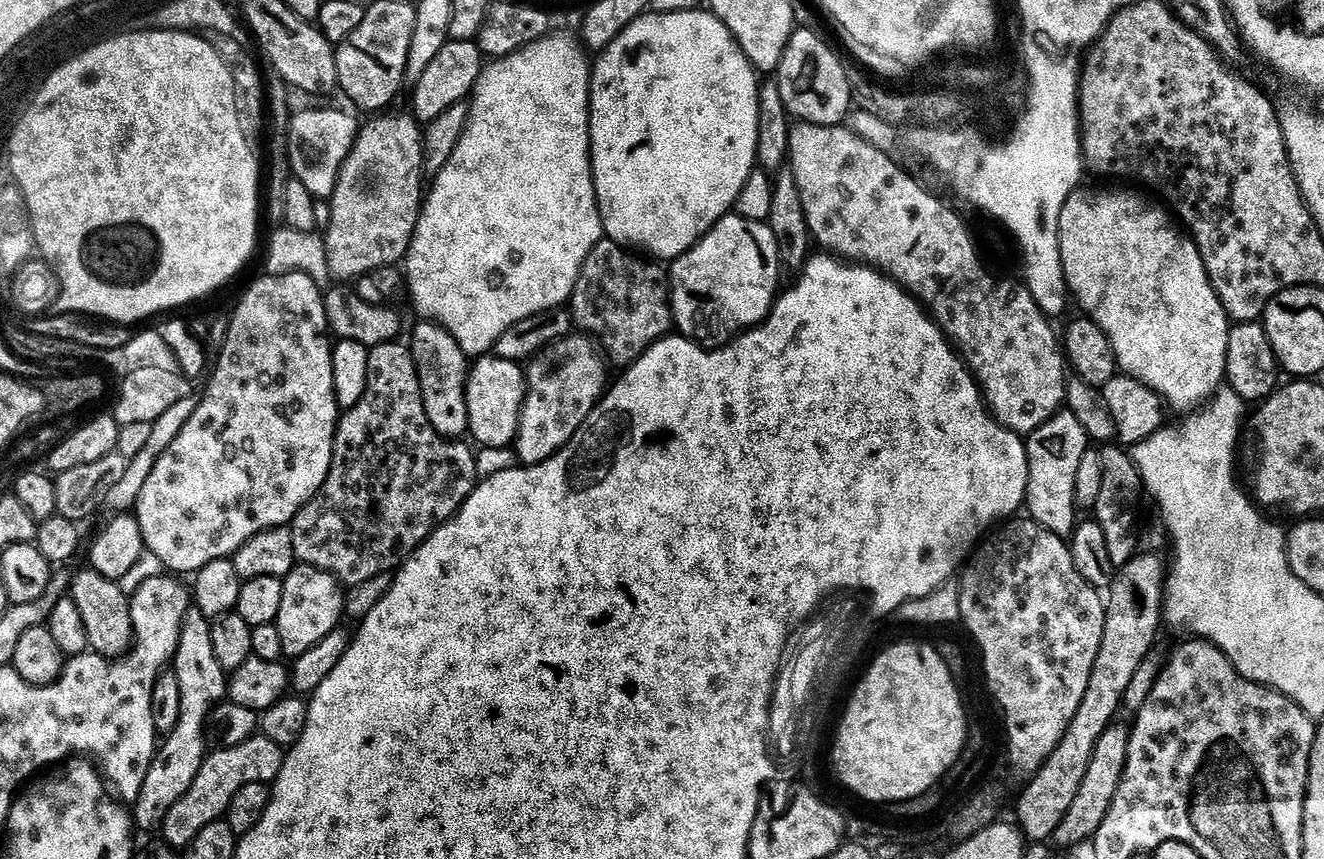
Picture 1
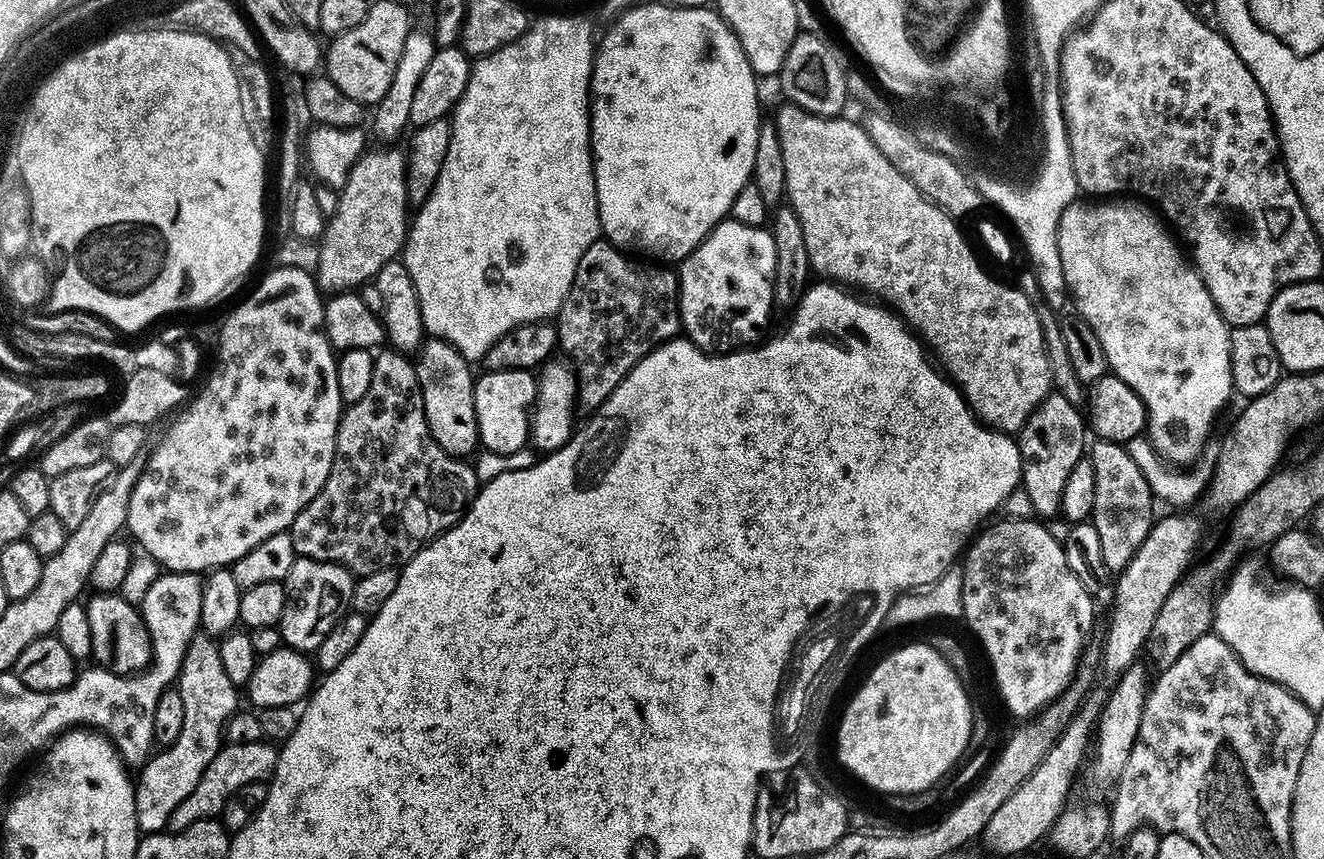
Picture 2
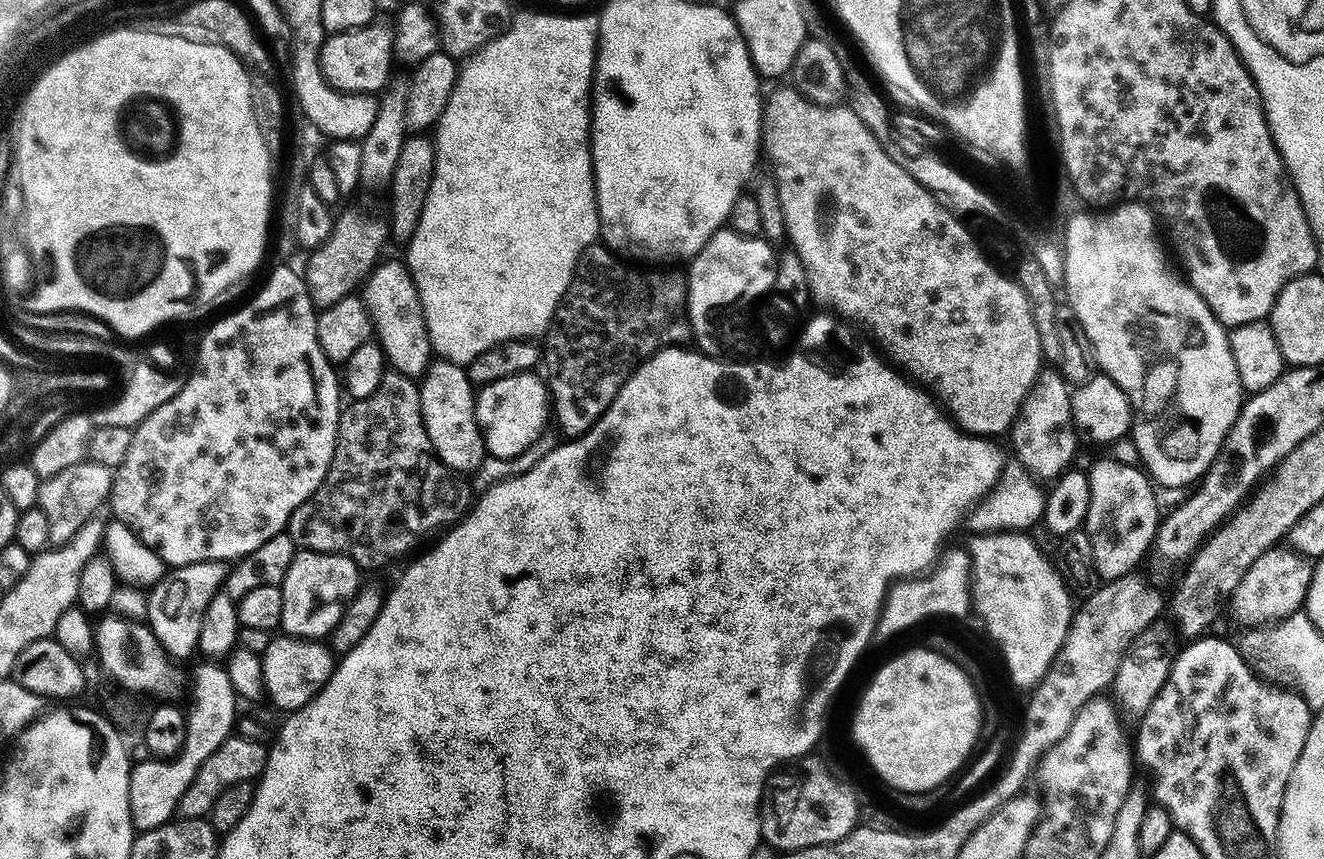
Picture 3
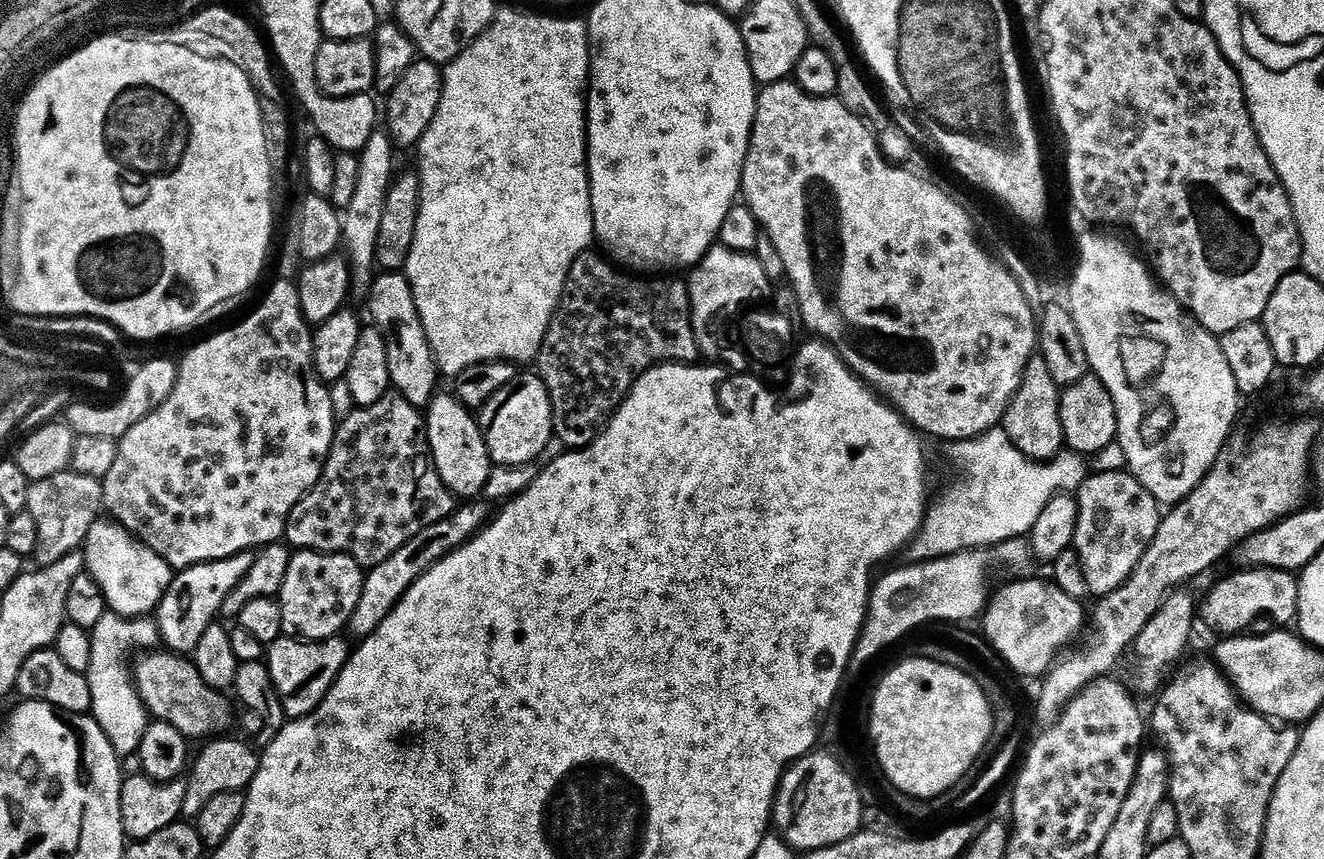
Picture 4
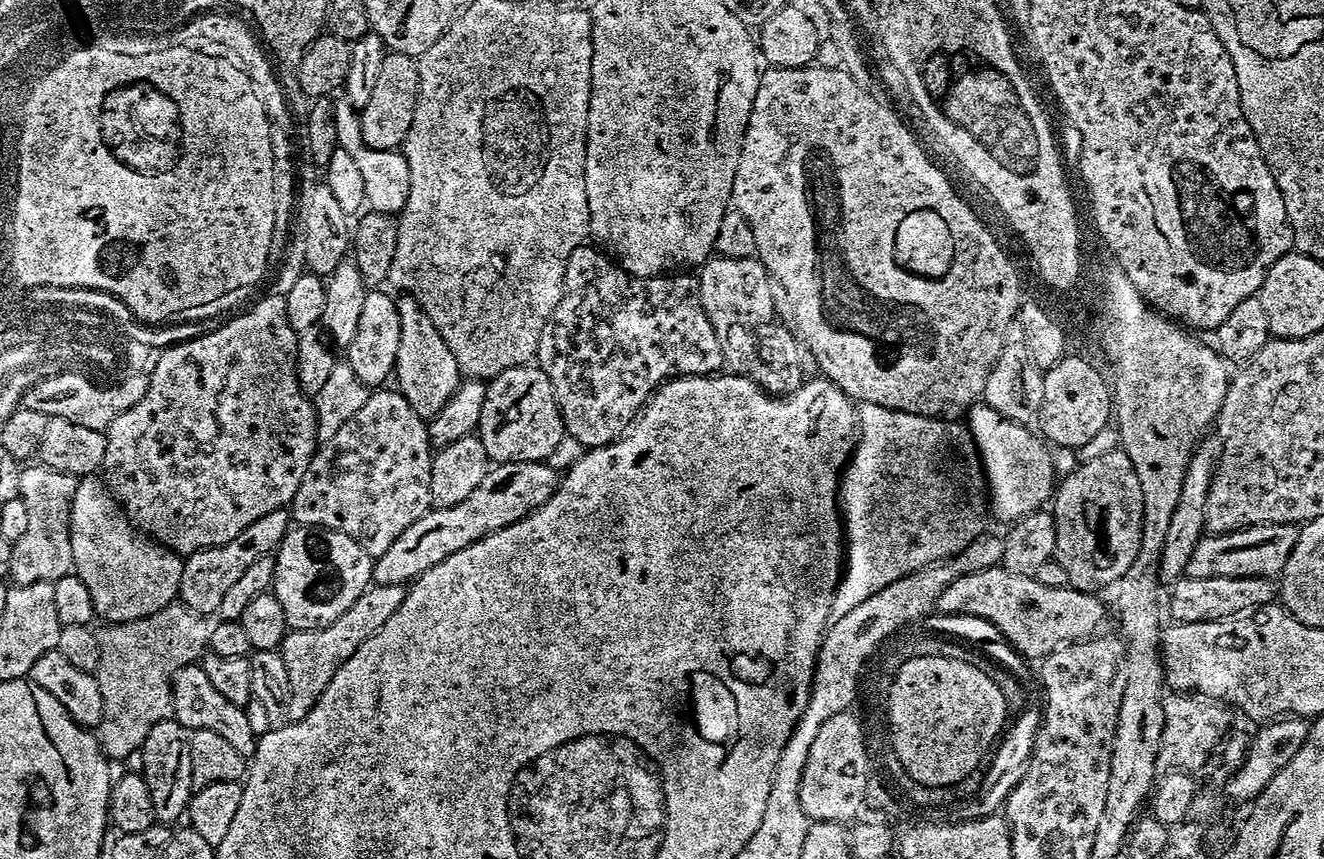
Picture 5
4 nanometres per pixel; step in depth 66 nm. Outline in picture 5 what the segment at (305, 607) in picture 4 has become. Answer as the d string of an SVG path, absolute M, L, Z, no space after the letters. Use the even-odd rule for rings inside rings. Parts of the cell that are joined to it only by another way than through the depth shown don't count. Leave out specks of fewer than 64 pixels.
M329 528L310 537L289 534L275 553L276 588L274 594L286 610L289 625L331 629L369 591L374 584L374 557L366 554L354 538Z

